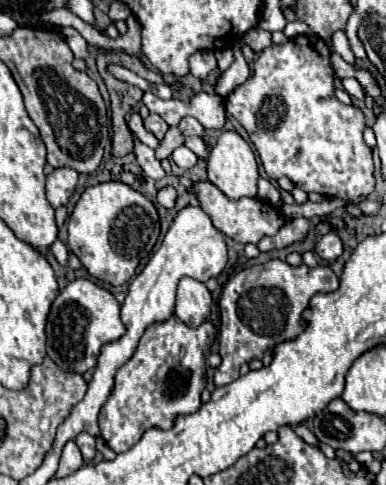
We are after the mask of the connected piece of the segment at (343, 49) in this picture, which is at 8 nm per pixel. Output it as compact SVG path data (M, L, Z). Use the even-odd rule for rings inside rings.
M339 30L332 35L333 49L335 53L338 53L346 62L351 65L356 64L356 59L353 52L350 49L348 39L344 31Z

